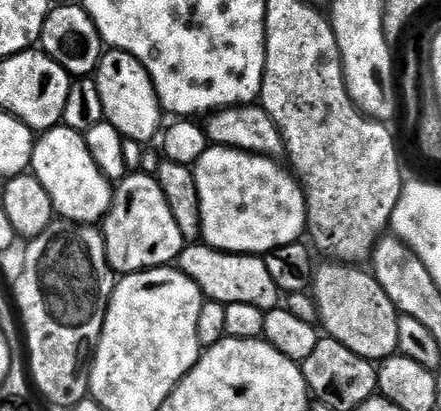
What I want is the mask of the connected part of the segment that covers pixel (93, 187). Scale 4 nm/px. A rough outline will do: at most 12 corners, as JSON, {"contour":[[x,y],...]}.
{"contour":[[84,135],[36,137],[31,172],[62,220],[93,224],[113,203]]}

